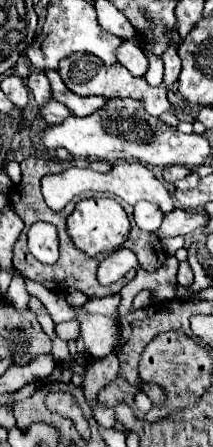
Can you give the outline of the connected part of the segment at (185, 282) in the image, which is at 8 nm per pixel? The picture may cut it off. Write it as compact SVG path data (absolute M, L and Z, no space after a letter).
M187 261L179 263L179 273L177 273L177 283L183 287L189 287L193 283L193 269Z

